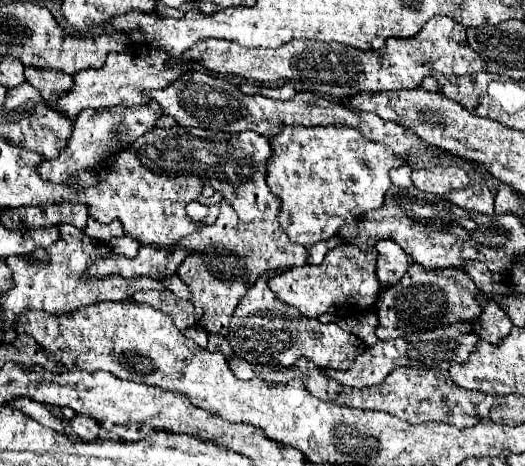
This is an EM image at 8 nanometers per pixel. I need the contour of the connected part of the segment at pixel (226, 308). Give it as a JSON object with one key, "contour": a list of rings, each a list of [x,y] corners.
{"contour":[[[223,199],[219,207],[221,213],[213,225],[183,237],[183,241],[177,241],[183,247],[195,247],[195,253],[187,257],[183,265],[179,265],[177,273],[191,287],[191,303],[195,307],[197,325],[209,333],[227,335],[229,319],[239,299],[247,293],[247,285],[251,287],[263,273],[271,269],[305,265],[307,249],[289,241],[289,237],[283,235],[277,219],[255,219],[243,223],[235,209],[231,209],[229,201]]]}

